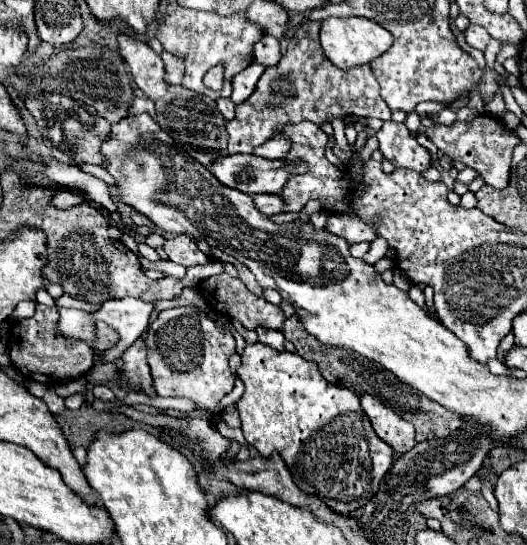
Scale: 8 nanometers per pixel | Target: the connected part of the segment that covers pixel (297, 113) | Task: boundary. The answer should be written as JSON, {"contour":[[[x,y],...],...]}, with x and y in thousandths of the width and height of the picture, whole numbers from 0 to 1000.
{"contour":[[[588,39],[560,53],[560,72],[548,75],[541,105],[518,123],[507,123],[495,138],[488,163],[446,196],[442,222],[431,226],[435,266],[423,284],[442,281],[476,281],[484,270],[499,266],[522,248],[526,229],[541,226],[617,226],[624,211],[632,215],[715,215],[727,222],[742,218],[742,204],[719,178],[719,152],[708,141],[700,119],[677,119],[666,127],[636,123],[617,101],[605,73],[609,40]]]}

